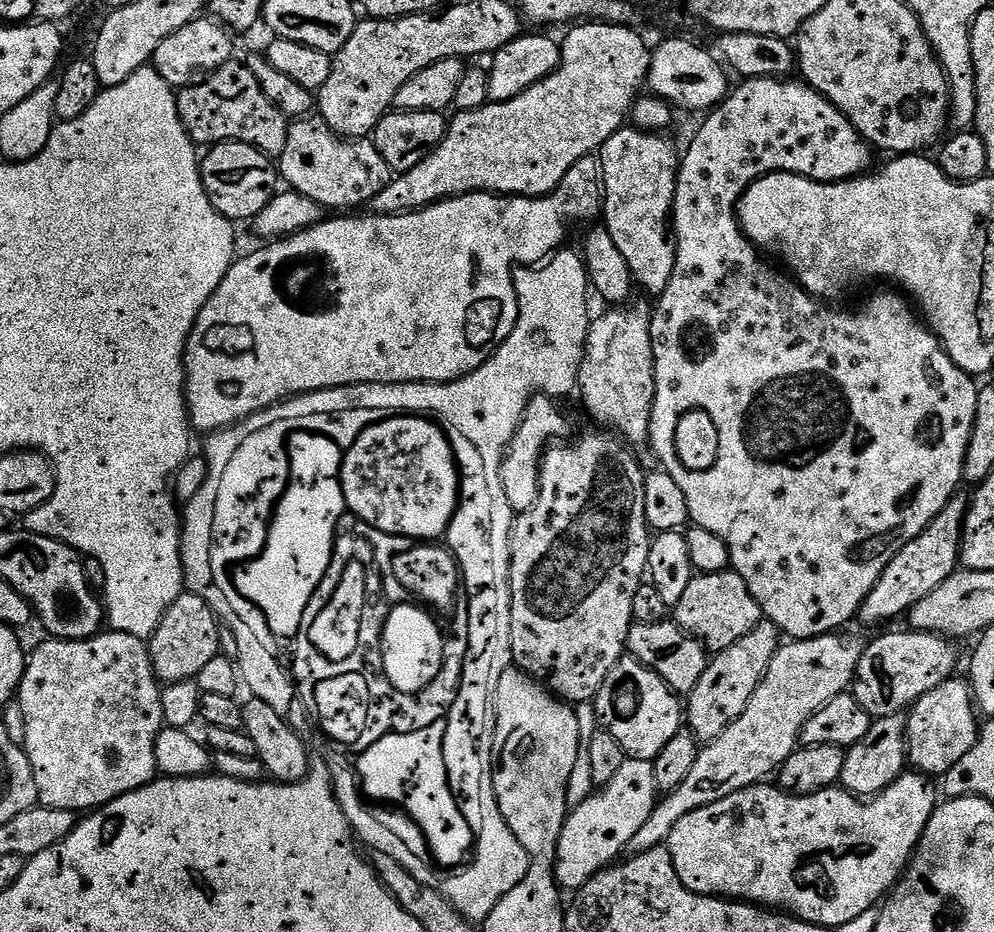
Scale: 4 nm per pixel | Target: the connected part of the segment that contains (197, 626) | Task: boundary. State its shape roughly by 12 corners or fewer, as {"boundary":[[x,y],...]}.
{"boundary":[[185,591],[150,641],[157,681],[195,680],[221,655],[218,617]]}

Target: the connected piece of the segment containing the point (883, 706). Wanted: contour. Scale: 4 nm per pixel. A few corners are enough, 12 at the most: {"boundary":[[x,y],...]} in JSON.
{"boundary":[[938,632],[869,643],[850,685],[874,718],[899,716],[944,680],[956,648]]}

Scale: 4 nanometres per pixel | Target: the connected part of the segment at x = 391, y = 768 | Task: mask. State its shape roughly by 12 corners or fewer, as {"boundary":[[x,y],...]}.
{"boundary":[[440,732],[384,736],[357,757],[363,793],[408,804],[444,864],[468,848]]}

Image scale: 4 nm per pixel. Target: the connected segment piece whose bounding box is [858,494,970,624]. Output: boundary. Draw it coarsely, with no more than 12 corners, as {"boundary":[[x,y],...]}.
{"boundary":[[967,495],[886,566],[859,623],[903,617],[960,564]]}

